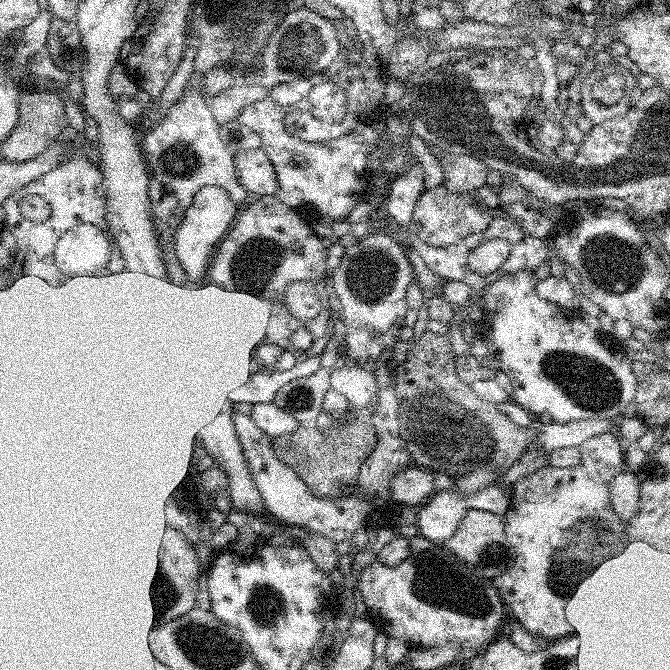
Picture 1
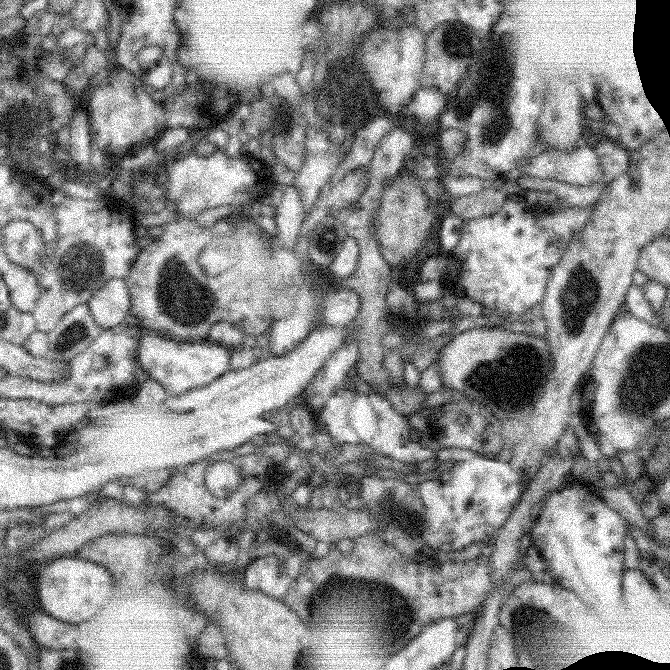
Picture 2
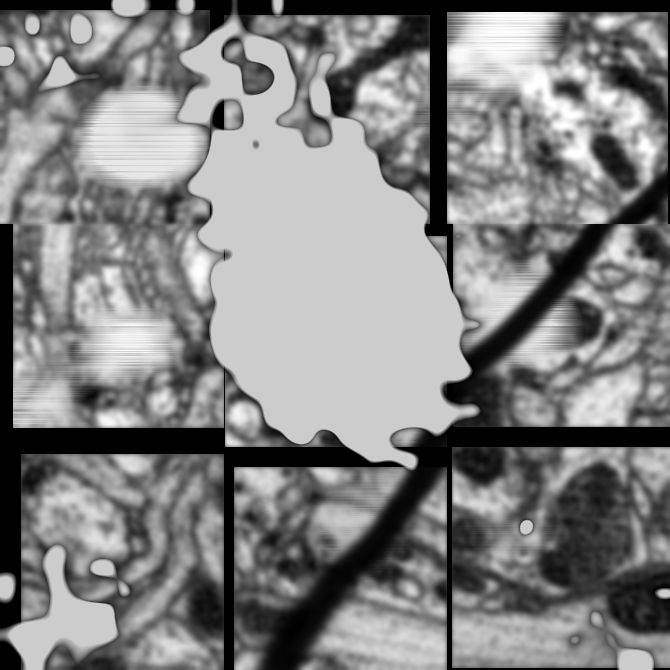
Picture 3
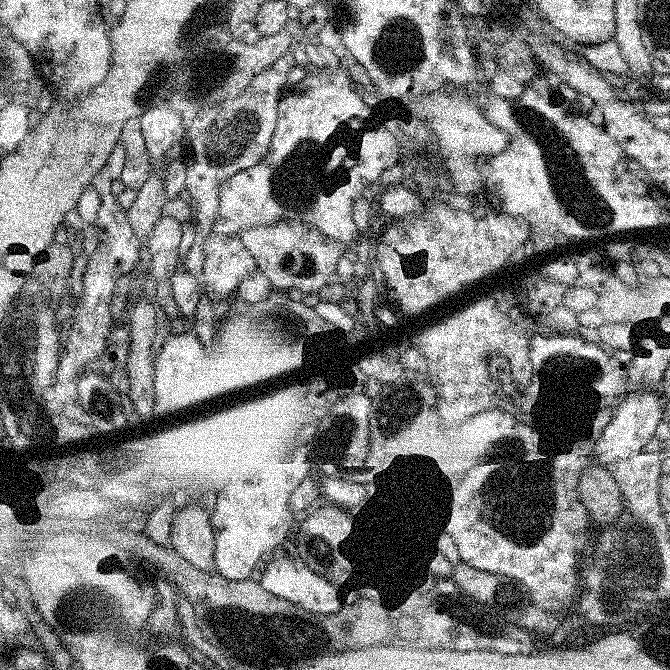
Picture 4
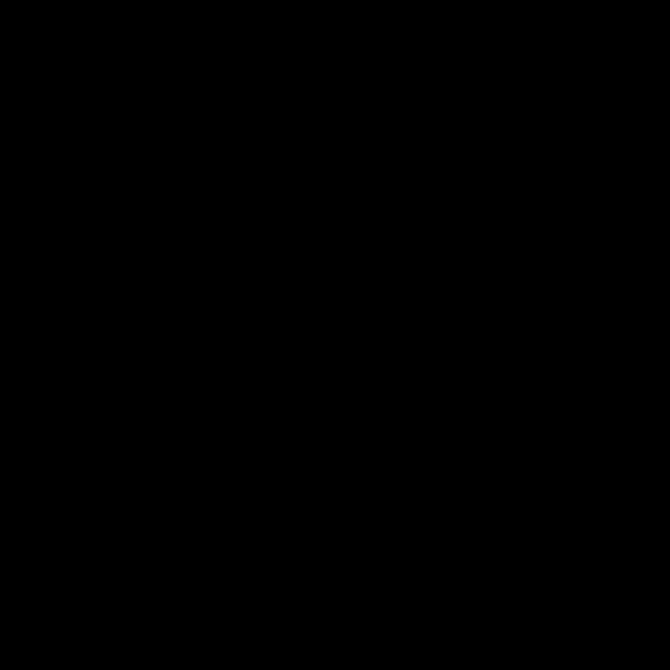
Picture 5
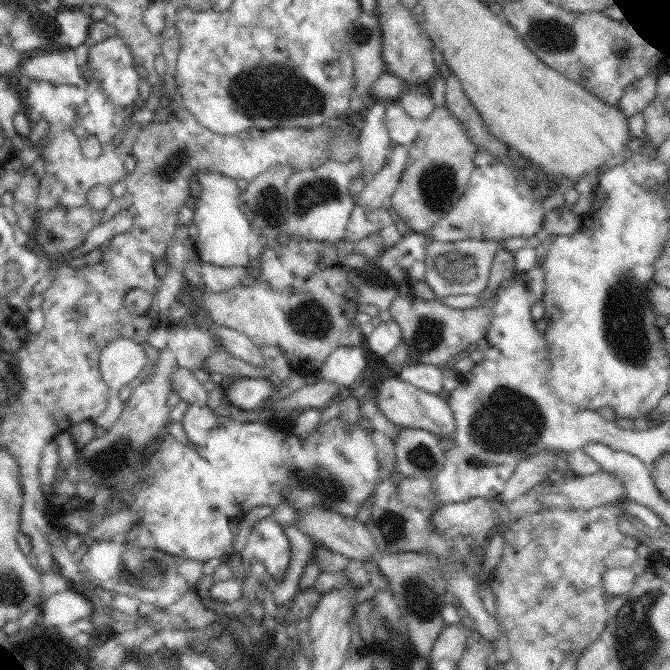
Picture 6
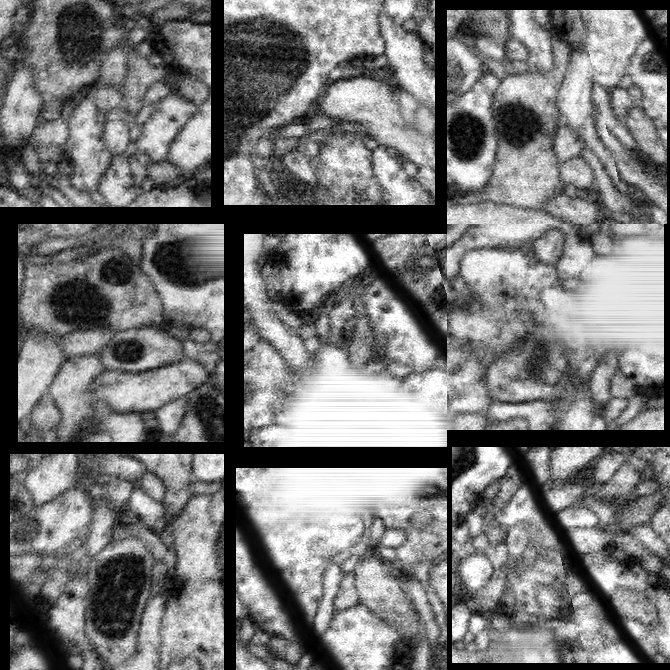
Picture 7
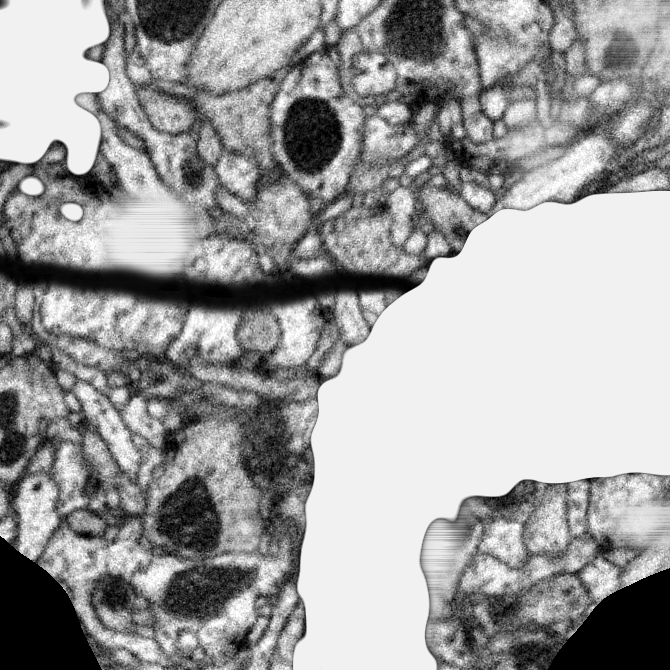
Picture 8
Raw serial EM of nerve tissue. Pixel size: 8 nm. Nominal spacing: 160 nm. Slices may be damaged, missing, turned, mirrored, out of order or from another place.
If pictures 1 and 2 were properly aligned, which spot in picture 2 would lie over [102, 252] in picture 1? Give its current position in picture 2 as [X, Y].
[230, 457]

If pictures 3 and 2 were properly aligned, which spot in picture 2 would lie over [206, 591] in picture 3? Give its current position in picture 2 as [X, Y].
[490, 376]

